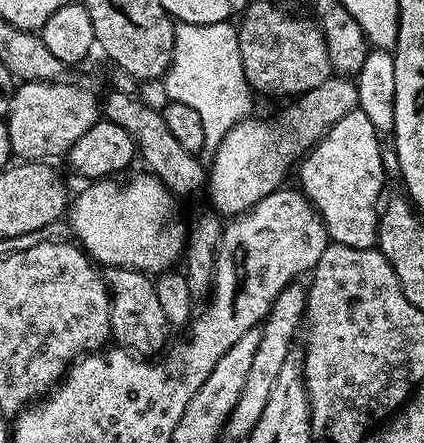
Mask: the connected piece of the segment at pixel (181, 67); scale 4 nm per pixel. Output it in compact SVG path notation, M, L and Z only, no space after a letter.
M230 22L210 23L209 25L179 23L175 29L173 57L171 64L167 66L167 74L161 80L161 86L170 102L189 105L189 109L194 109L197 117L201 117L201 126L205 128L203 151L207 153L216 151L221 145L225 133L229 133L229 129L233 129L242 119L246 119L252 114L253 92L251 86L247 84L247 78L241 65L239 33Z

